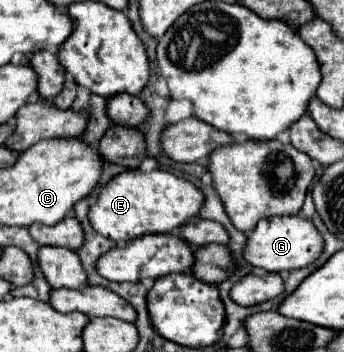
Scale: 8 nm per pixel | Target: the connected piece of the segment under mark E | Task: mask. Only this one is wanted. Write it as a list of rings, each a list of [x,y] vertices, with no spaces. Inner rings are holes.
[[[123,171],[115,175],[97,195],[95,205],[89,207],[89,223],[91,227],[115,241],[117,245],[127,243],[135,237],[149,233],[171,233],[173,229],[187,223],[191,217],[199,213],[203,205],[203,193],[191,185],[189,181],[175,177],[167,171]]]

